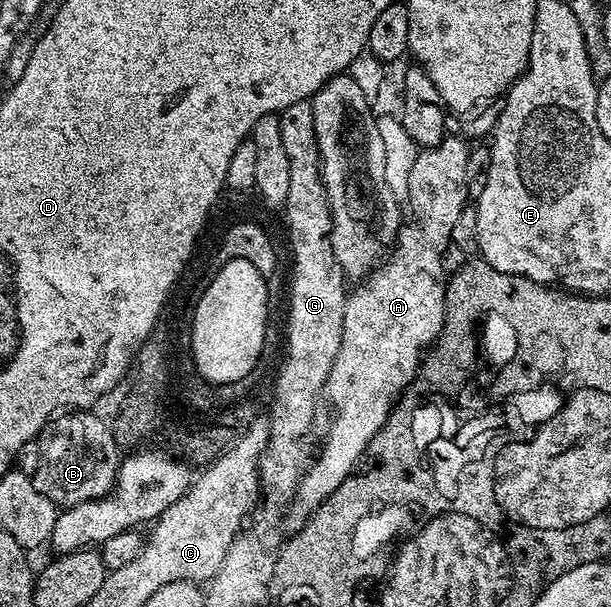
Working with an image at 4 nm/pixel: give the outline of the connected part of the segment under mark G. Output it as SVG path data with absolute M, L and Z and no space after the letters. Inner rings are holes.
M307 100L297 102L288 108L284 108L282 113L278 115L280 120L280 136L284 136L284 148L288 151L288 168L290 175L288 176L288 200L284 207L286 213L286 222L290 225L290 242L294 245L294 278L292 280L292 288L289 287L289 310L286 321L286 352L288 348L288 356L285 358L282 368L276 378L274 386L274 398L272 400L272 408L270 410L270 418L268 417L268 425L270 427L270 436L266 442L265 452L261 456L261 464L259 466L259 481L263 489L269 488L268 496L276 504L287 505L298 490L298 484L302 475L304 475L317 458L320 449L320 438L314 434L310 434L312 430L312 422L316 412L316 400L319 401L323 381L327 378L328 372L331 370L331 364L334 362L334 350L324 342L337 340L342 336L342 316L343 308L346 305L348 297L348 288L345 288L346 278L341 268L338 267L336 256L332 252L332 244L330 243L330 202L326 199L326 189L322 185L322 168L318 164L318 145L316 144L316 132L314 131L314 104L313 101Z

